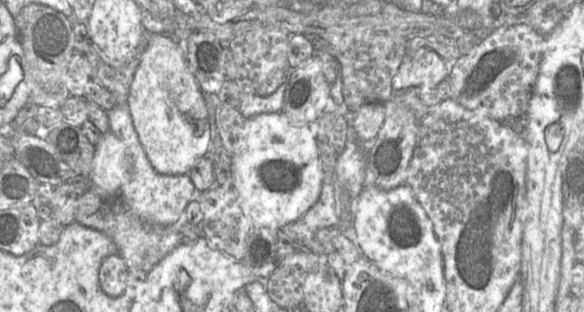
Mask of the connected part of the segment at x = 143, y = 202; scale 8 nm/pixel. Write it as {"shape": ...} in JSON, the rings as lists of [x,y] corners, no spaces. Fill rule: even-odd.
{"shape":[[[127,104],[115,105],[107,111],[107,115],[109,131],[125,144],[130,159],[130,179],[121,187],[119,193],[122,203],[149,224],[174,224],[179,220],[191,200],[199,201],[202,191],[195,188],[188,174],[160,174],[152,167],[139,142]]]}

